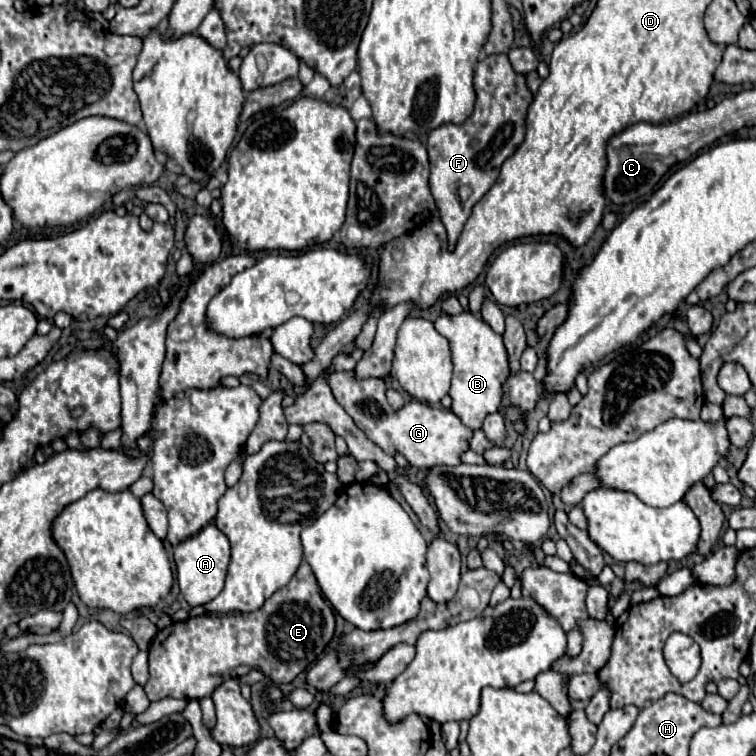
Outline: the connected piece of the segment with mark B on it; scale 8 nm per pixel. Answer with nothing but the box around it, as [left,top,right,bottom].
[434,311,508,429]

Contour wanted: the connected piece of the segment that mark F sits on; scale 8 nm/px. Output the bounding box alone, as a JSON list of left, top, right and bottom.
[428,53,532,249]

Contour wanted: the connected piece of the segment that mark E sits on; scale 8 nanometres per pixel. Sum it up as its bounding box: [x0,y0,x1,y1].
[144,561,334,701]

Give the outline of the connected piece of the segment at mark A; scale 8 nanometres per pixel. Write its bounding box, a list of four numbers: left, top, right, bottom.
[174,523,230,607]

